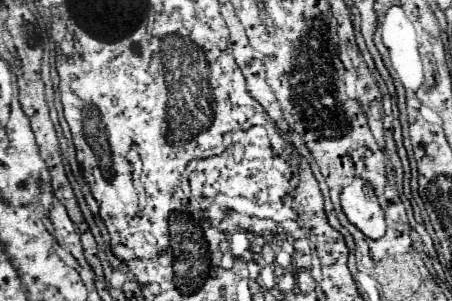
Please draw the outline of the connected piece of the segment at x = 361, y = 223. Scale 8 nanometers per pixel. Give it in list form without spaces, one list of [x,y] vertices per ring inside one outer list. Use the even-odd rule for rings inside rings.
[[[354,177],[352,183],[342,189],[340,201],[350,223],[354,223],[366,237],[380,239],[386,233],[384,211],[366,179]]]

